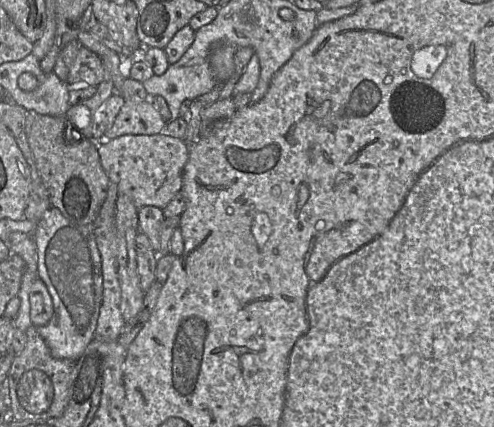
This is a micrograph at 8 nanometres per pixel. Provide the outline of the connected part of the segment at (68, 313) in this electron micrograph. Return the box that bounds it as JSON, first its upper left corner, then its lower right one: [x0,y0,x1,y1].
[31,207,103,361]

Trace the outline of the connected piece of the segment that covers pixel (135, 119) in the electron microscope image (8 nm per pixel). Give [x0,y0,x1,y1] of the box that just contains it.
[104,98,166,140]

